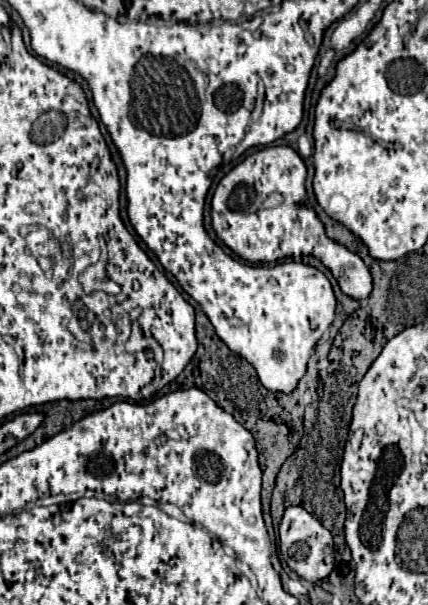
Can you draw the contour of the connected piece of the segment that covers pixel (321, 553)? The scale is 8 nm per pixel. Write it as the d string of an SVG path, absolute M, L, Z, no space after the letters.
M289 506L283 514L281 526L279 526L279 546L281 556L287 562L287 566L297 572L301 578L309 582L319 582L327 578L335 566L335 548L333 548L333 536L301 506Z

